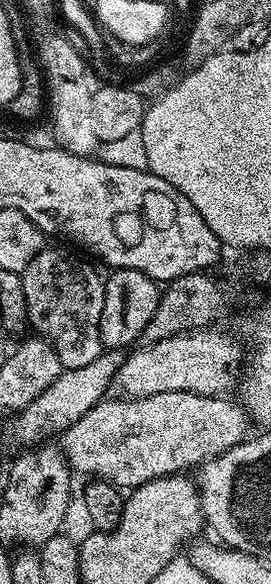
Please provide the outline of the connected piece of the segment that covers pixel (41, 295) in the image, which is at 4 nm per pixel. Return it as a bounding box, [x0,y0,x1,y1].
[21,247,105,370]

